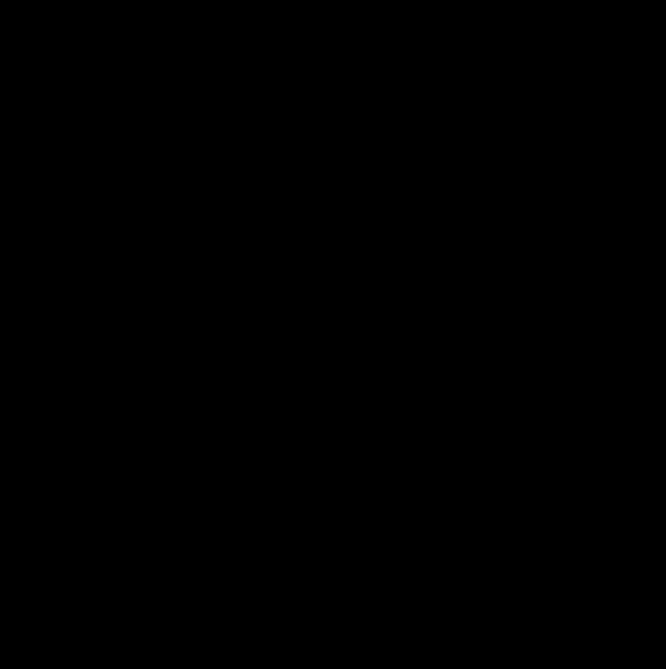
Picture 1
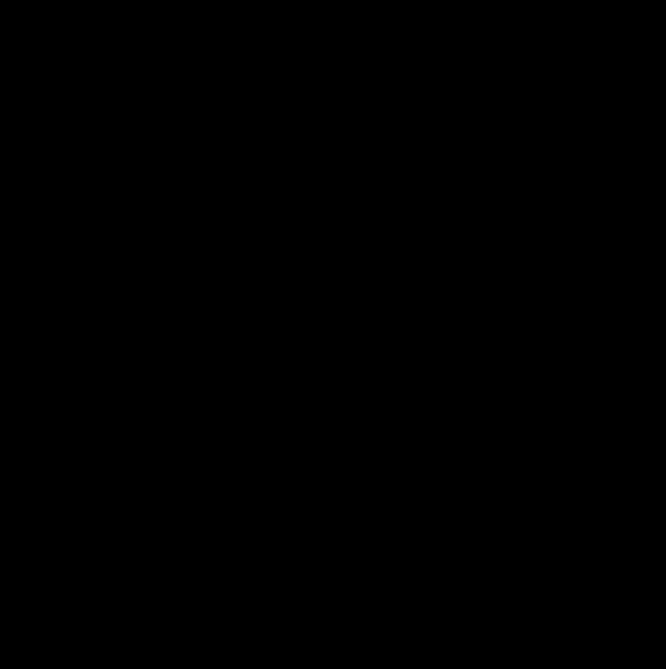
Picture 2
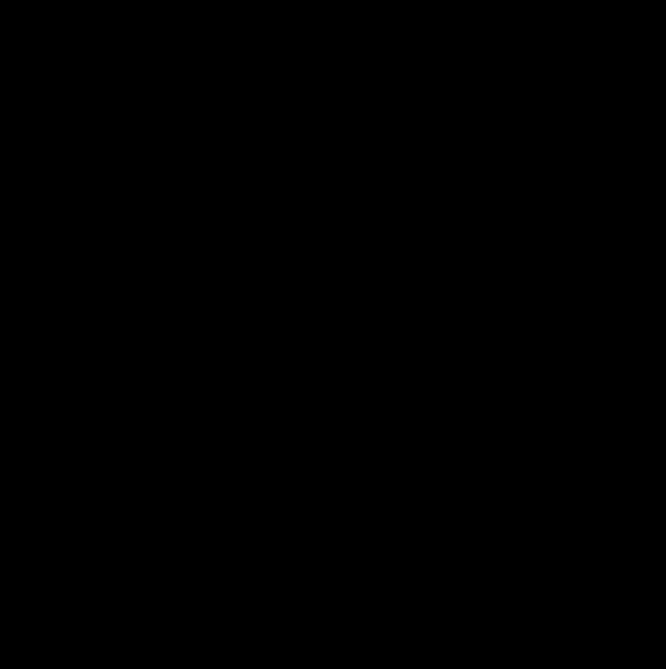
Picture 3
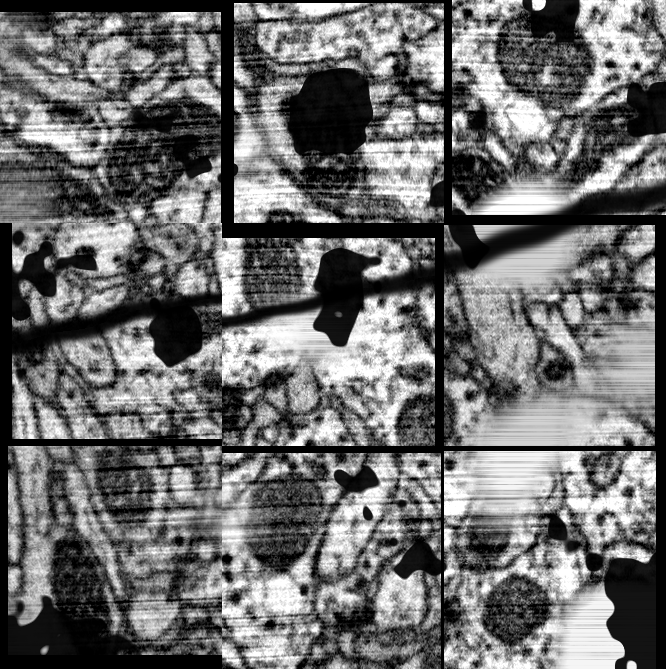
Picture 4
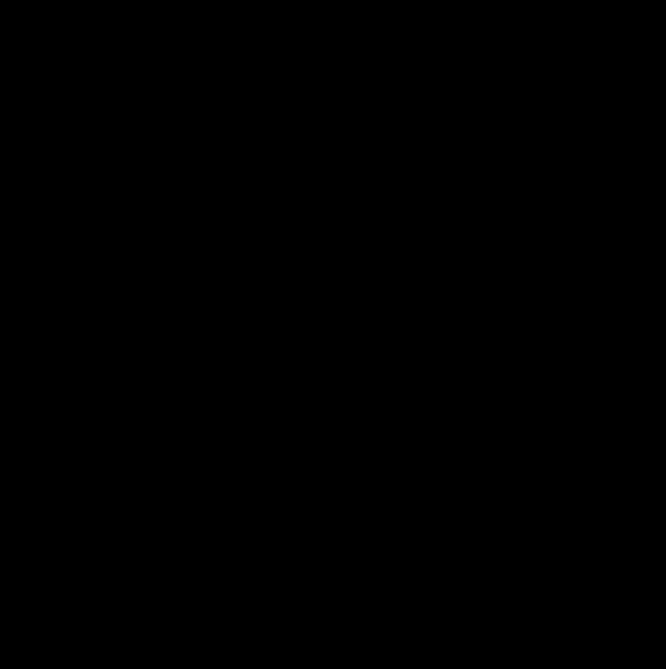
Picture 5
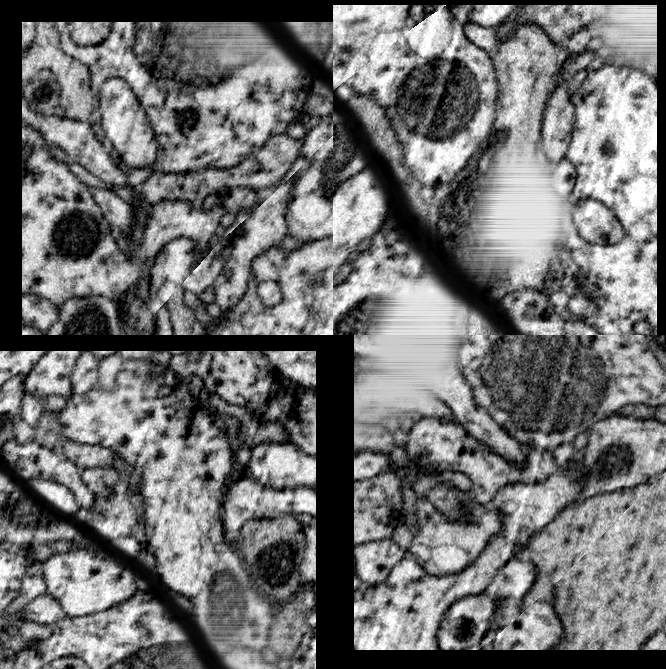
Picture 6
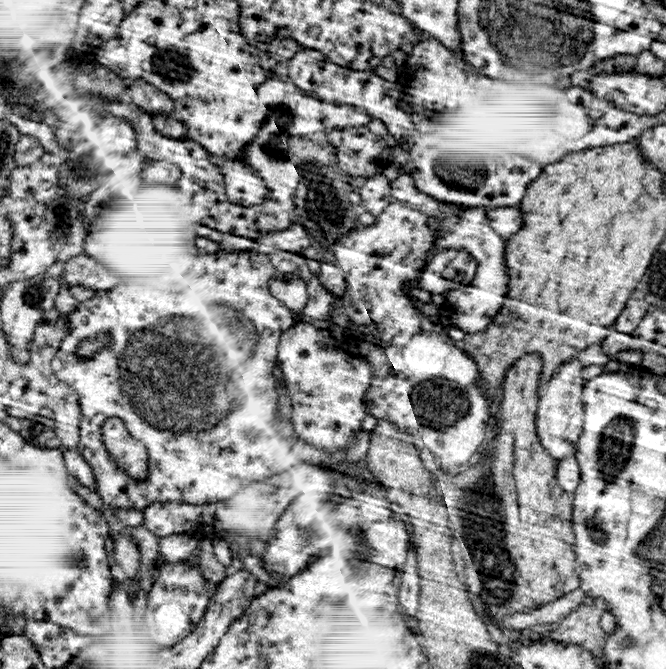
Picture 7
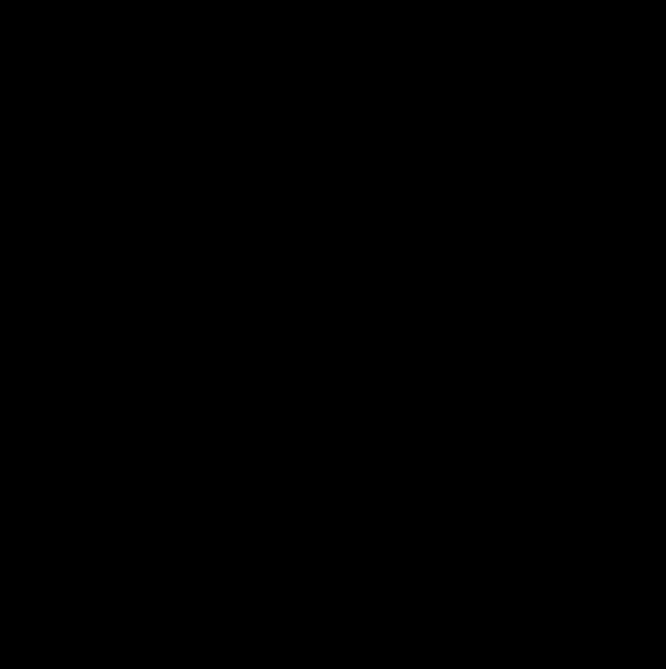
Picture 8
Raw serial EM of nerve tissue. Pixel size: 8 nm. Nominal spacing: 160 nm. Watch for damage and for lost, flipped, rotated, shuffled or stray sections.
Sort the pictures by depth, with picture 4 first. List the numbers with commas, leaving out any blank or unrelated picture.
4, 6, 7

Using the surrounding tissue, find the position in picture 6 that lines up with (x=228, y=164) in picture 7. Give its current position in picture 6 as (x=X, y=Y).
(x=179, y=537)

